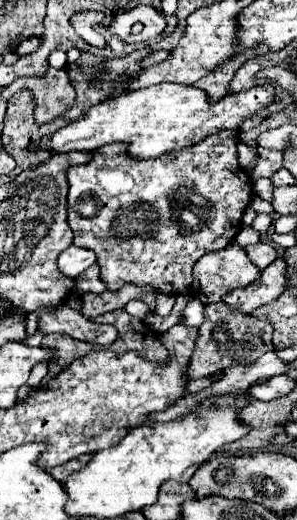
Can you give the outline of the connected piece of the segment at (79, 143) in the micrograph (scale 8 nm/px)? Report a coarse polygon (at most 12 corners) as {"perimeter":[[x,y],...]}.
{"perimeter":[[159,83],[107,99],[31,143],[133,159],[197,145],[267,107],[269,83],[209,103]]}

